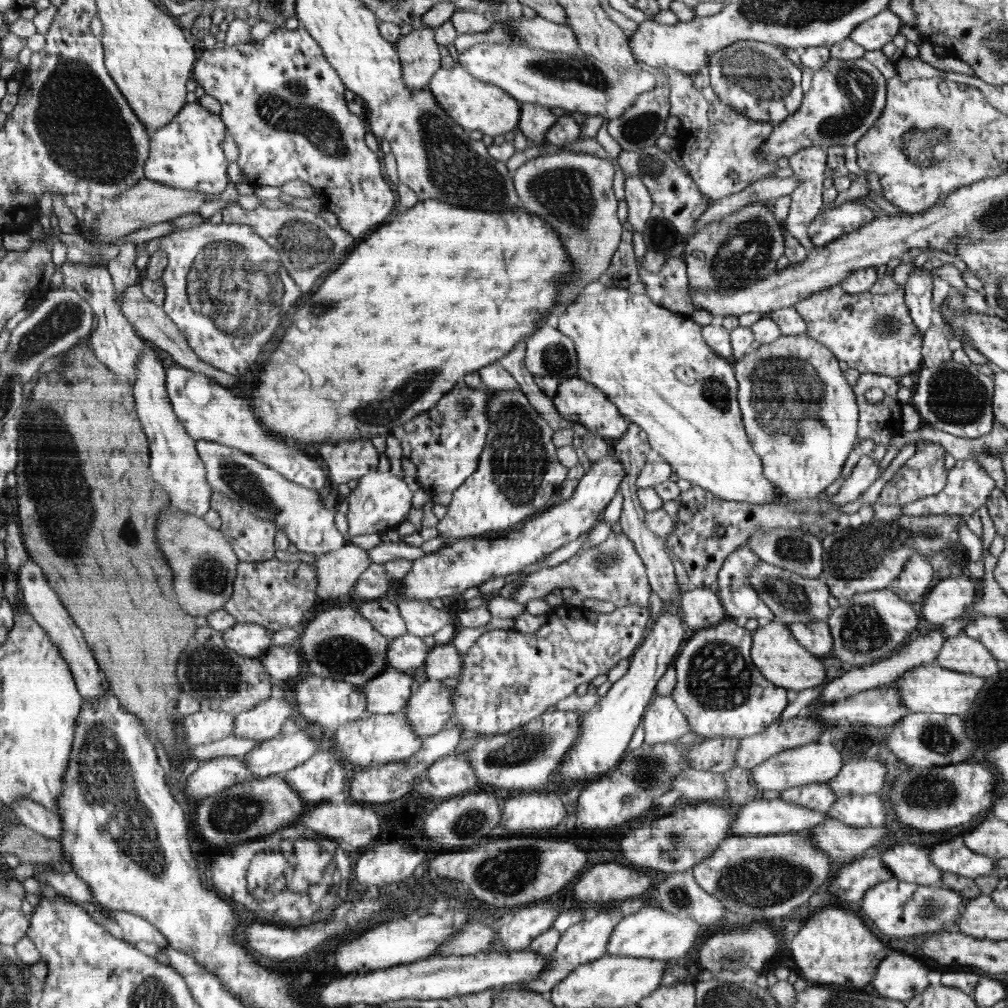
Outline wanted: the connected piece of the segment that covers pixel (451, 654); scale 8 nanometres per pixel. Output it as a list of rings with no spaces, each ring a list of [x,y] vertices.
[[[452,642],[435,645],[428,651],[424,661],[424,672],[430,680],[458,678],[463,672],[462,663],[464,663],[464,656],[458,653]]]

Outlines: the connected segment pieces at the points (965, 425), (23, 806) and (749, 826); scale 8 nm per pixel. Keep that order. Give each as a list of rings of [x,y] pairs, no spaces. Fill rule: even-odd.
[[[948,361],[938,366],[922,366],[915,374],[910,404],[916,407],[925,424],[958,438],[986,436],[994,424],[994,379],[978,371],[977,364],[970,366]]]
[[[22,797],[22,799],[14,801],[11,809],[20,818],[22,825],[31,828],[46,838],[58,841],[64,835],[62,834],[64,830],[62,830],[60,817],[54,811],[50,811],[30,800],[30,797]]]
[[[777,795],[750,801],[737,808],[737,822],[731,831],[734,836],[769,836],[807,830],[828,819],[826,812],[802,808],[786,802]]]

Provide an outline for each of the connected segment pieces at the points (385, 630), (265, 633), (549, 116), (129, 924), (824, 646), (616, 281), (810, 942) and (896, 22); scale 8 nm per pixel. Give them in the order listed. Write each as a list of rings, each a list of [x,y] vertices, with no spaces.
[[[386,597],[367,601],[358,610],[365,617],[365,626],[376,629],[390,642],[407,633],[398,606]]]
[[[235,624],[223,634],[230,650],[246,657],[259,657],[272,646],[273,632],[256,624]]]
[[[520,103],[521,116],[518,126],[528,141],[532,141],[530,151],[533,154],[550,153],[554,149],[546,141],[546,133],[550,126],[556,122],[558,117],[554,115],[550,108],[540,104]]]
[[[112,910],[112,920],[122,928],[122,938],[132,944],[156,944],[158,950],[169,946],[168,939],[145,918],[122,910]]]
[[[796,622],[788,626],[793,638],[817,657],[833,652],[834,642],[827,622]]]
[[[629,222],[625,223],[625,232],[622,235],[621,243],[614,252],[610,266],[606,268],[604,275],[598,279],[600,284],[609,289],[628,289],[639,280],[636,255],[632,247],[632,228]]]
[[[828,906],[820,914],[808,918],[790,940],[790,950],[806,982],[860,992],[872,983],[878,966],[890,954],[856,914],[838,906]]]
[[[886,9],[854,28],[849,38],[866,51],[881,50],[897,33],[900,33],[901,23],[902,21],[894,12]]]

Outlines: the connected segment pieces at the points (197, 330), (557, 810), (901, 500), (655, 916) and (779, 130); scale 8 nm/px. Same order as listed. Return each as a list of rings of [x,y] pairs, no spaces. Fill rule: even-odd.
[[[204,220],[189,229],[179,229],[163,237],[148,241],[146,251],[149,257],[157,250],[169,254],[169,264],[162,275],[165,284],[164,304],[162,308],[176,322],[177,327],[189,340],[190,348],[206,364],[212,364],[234,376],[246,373],[258,360],[264,344],[276,332],[282,314],[294,306],[298,300],[298,286],[290,280],[282,268],[281,258],[276,249],[268,246],[252,226],[234,223],[214,224]]]
[[[555,791],[546,794],[526,794],[504,798],[502,828],[518,830],[550,830],[556,828],[566,816],[566,806]]]
[[[936,444],[936,450],[917,450],[887,482],[878,502],[904,507],[939,494],[945,488],[947,480],[944,464],[946,452],[940,444]]]
[[[646,905],[638,912],[625,916],[622,922],[618,923],[610,938],[608,954],[610,956],[654,958],[654,960],[683,959],[698,934],[700,934],[700,926],[696,920],[666,912],[662,907]]]
[[[864,58],[828,60],[826,66],[814,72],[811,88],[808,92],[803,93],[800,108],[784,122],[774,127],[773,134],[770,134],[764,147],[761,148],[761,156],[772,164],[772,162],[778,162],[780,158],[790,159],[796,152],[804,148],[821,147],[826,150],[834,146],[855,146],[882,114],[886,102],[886,93],[887,80],[878,68],[875,68],[872,63]]]

